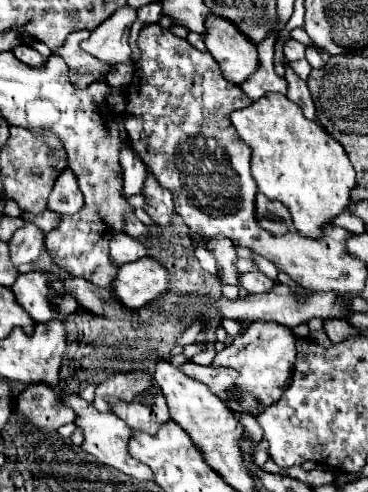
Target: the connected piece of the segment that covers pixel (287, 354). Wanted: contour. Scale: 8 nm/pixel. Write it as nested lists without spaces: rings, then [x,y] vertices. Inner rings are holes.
[[[253,322],[243,336],[235,338],[231,346],[217,352],[217,356],[211,362],[213,366],[231,366],[241,374],[239,378],[235,378],[235,388],[223,396],[227,400],[227,406],[231,406],[235,414],[245,412],[241,410],[241,406],[233,402],[235,392],[251,392],[265,406],[281,398],[287,384],[291,382],[293,364],[297,356],[295,344],[297,344],[297,336],[293,334],[293,330],[287,330],[285,326],[279,326],[275,322]]]

